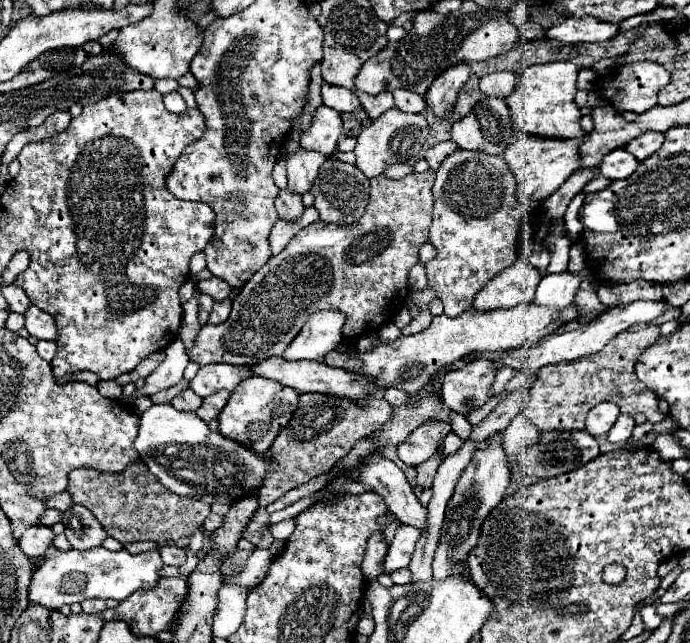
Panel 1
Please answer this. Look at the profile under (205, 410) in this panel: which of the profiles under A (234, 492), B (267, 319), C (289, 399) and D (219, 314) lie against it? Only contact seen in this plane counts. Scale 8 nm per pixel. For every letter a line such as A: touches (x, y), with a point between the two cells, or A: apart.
A: touches (201, 417)
B: apart
C: touches (224, 405)
D: apart

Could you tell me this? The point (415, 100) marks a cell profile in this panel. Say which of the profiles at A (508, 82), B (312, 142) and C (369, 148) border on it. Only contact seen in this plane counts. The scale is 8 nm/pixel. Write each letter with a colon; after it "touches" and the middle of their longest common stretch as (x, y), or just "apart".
A: apart
B: apart
C: touches (407, 111)

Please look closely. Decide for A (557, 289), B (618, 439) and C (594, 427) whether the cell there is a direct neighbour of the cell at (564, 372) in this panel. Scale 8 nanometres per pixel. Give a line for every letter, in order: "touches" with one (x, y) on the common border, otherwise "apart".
A: apart
B: touches (626, 414)
C: touches (598, 403)

